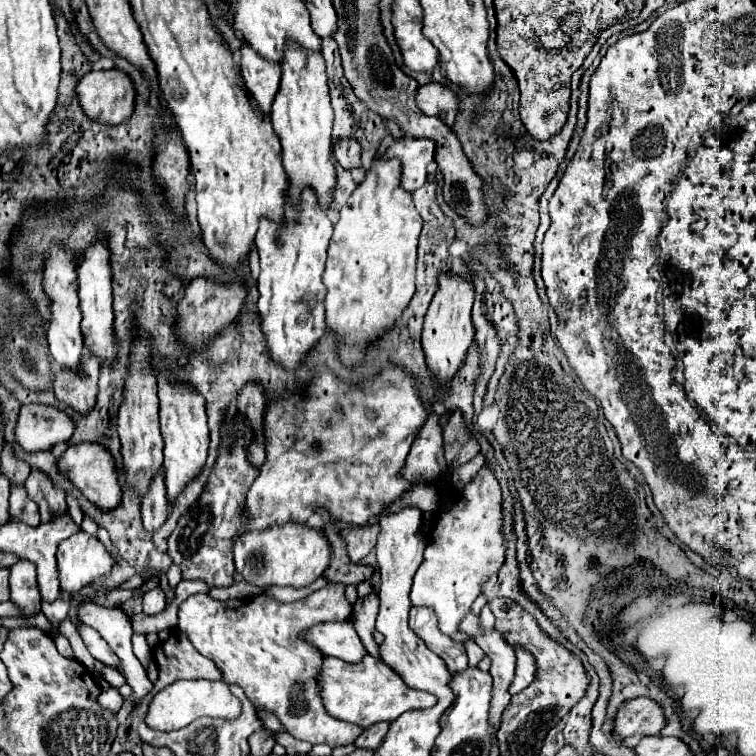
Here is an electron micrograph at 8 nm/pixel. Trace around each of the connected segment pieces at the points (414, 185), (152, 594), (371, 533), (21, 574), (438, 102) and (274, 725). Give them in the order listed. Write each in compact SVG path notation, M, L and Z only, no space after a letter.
M405 136L395 140L381 158L399 158L401 160L401 188L405 192L413 192L425 184L427 164L433 160L435 144L425 138Z
M157 586L157 588L153 588L153 590L149 590L145 596L143 596L143 612L145 614L159 614L159 612L163 612L165 610L165 606L167 606L167 602L165 602L165 592Z
M355 526L355 528L343 528L339 534L347 544L347 554L353 562L361 562L371 548L375 546L379 526Z
M21 560L15 566L11 566L9 590L11 602L21 610L21 618L29 618L41 612L41 596L37 590L35 566L31 562Z
M435 82L419 86L417 106L425 114L439 116L445 124L453 126L453 118L457 114L457 98L449 88L441 86L441 84L435 84Z
M260 709L256 711L256 714L258 718L262 719L264 725L268 730L272 732L278 732L281 730L285 731L285 728L281 722L273 713Z

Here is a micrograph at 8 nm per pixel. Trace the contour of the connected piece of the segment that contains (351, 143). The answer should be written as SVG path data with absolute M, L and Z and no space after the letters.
M337 138L333 142L333 156L347 170L359 168L361 166L361 144L355 138Z

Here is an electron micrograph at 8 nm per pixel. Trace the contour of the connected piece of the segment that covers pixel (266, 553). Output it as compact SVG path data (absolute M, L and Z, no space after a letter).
M285 524L267 528L263 532L243 534L235 540L233 554L237 572L245 578L245 582L255 584L259 588L265 586L307 588L323 574L331 558L329 542L321 538L319 530L307 528L305 524Z

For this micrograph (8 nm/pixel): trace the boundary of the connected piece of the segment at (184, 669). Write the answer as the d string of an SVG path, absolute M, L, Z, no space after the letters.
M179 630L171 632L167 642L159 642L153 650L153 660L159 668L159 680L153 684L151 694L161 692L165 686L181 680L181 678L209 678L221 680L221 672L213 664L213 660L201 656L185 634Z

